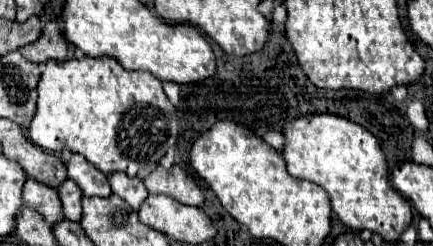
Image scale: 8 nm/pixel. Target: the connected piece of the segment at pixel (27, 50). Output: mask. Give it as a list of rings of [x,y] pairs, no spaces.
[[[49,21],[45,25],[43,35],[35,43],[21,47],[19,53],[33,63],[47,63],[49,59],[53,59],[53,61],[69,59],[67,41],[63,37],[63,31],[54,21]]]

